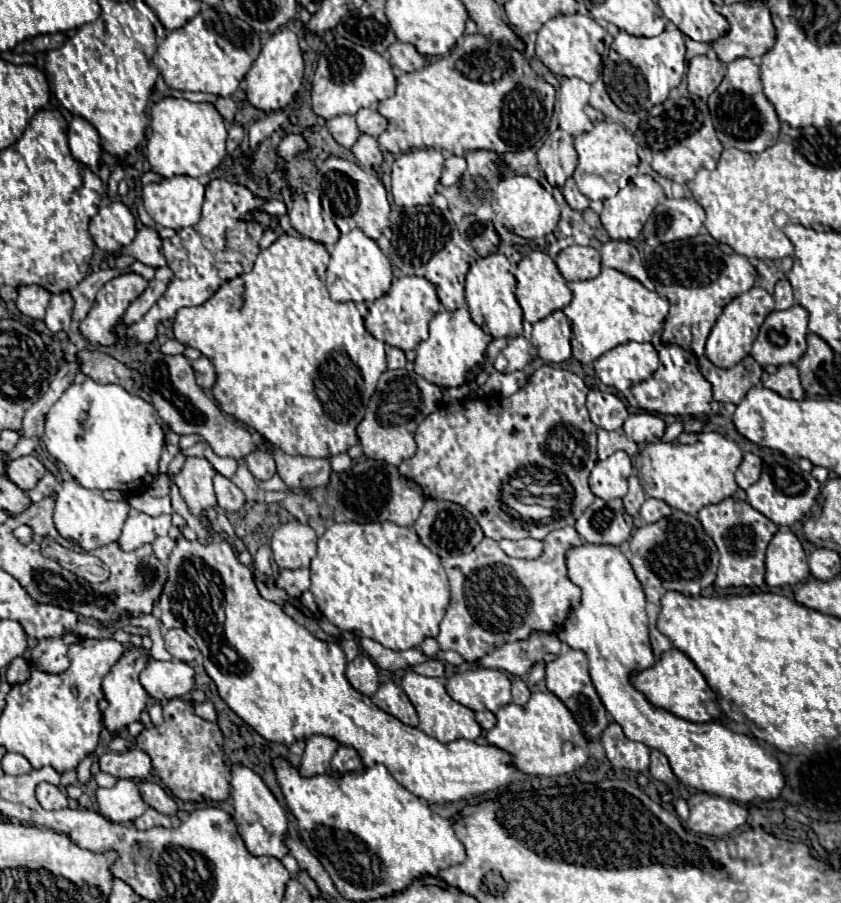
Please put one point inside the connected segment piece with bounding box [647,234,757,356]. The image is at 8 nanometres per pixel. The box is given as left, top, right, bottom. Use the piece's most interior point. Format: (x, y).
(677, 268)

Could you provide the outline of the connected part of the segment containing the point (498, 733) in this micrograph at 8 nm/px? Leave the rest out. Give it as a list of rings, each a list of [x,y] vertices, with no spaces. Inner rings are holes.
[[[551,692],[531,694],[525,706],[505,704],[497,710],[497,724],[487,732],[487,744],[513,756],[513,766],[529,776],[554,777],[581,768],[587,762],[587,738],[563,702]]]

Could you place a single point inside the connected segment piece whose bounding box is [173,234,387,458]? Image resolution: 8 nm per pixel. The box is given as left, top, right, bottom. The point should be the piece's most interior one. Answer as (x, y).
(266, 332)

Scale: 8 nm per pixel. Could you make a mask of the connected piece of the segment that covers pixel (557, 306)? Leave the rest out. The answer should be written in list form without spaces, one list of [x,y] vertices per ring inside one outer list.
[[[531,250],[519,264],[515,270],[515,278],[517,278],[517,300],[525,312],[525,320],[535,324],[537,320],[545,318],[547,314],[551,314],[553,310],[561,310],[571,302],[571,290],[567,288],[565,278],[561,276],[561,272],[557,270],[555,262],[551,260],[551,256],[543,250]]]

